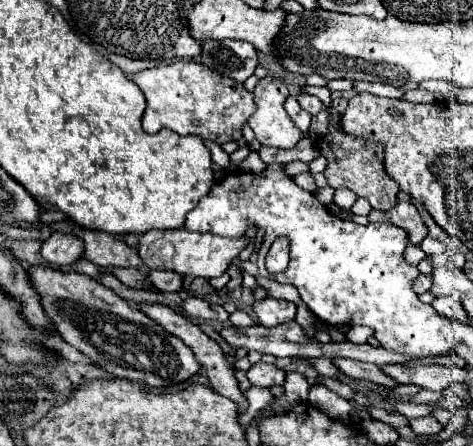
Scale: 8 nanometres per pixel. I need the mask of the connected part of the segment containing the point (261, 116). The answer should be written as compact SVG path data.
M265 76L257 82L253 94L257 110L249 118L249 126L255 132L255 140L261 146L293 148L303 134L283 108L285 98L289 96L285 82L275 76Z

